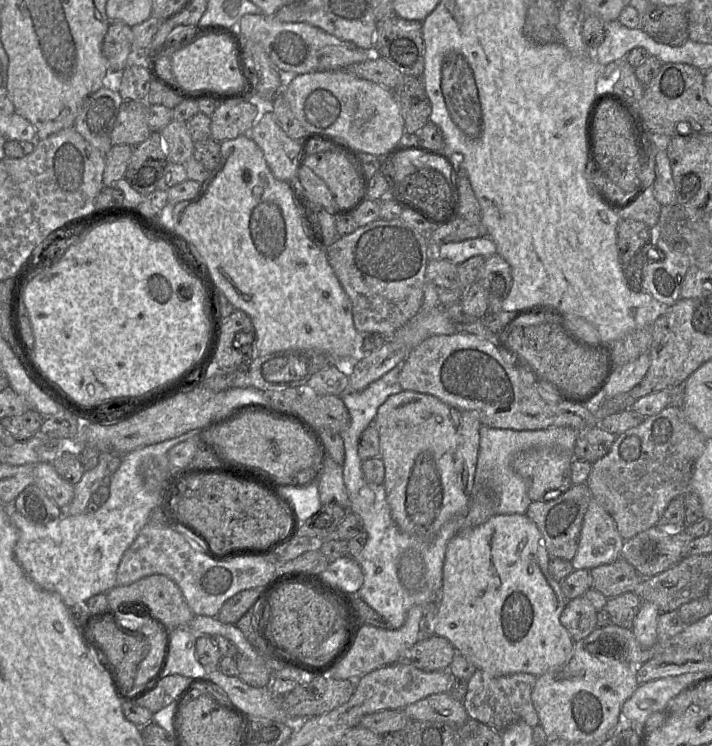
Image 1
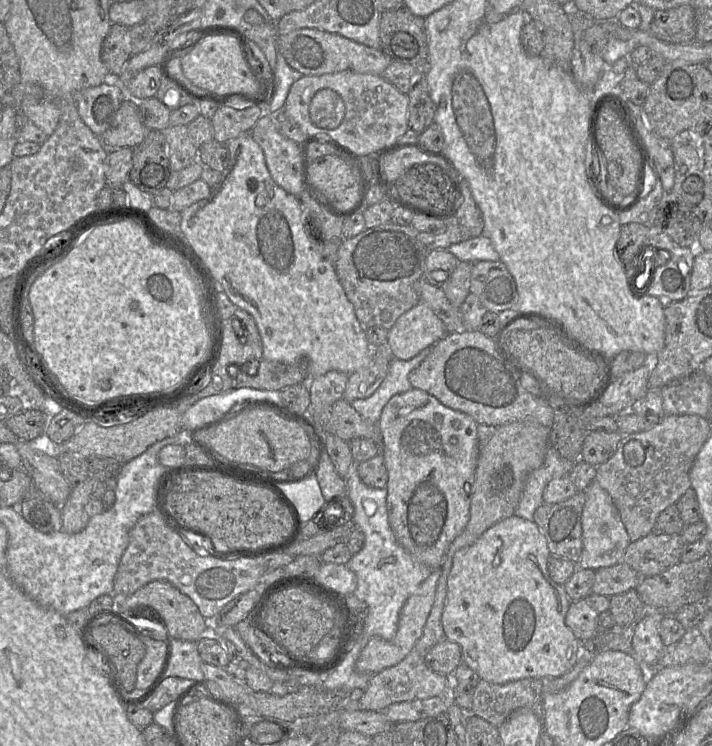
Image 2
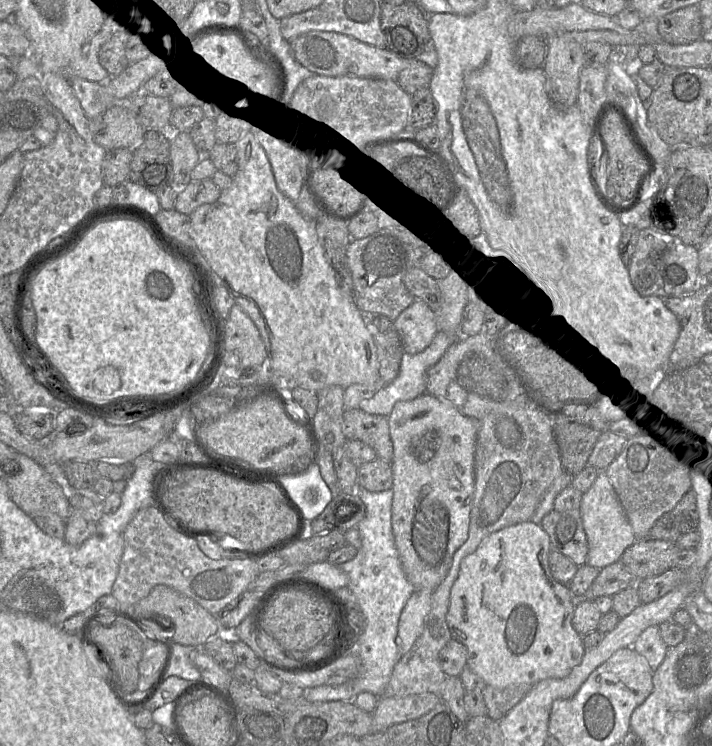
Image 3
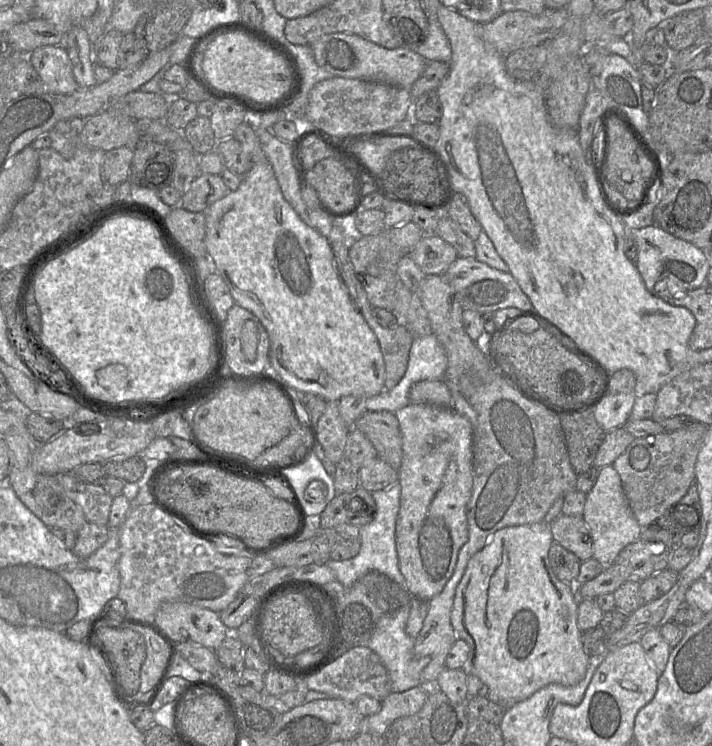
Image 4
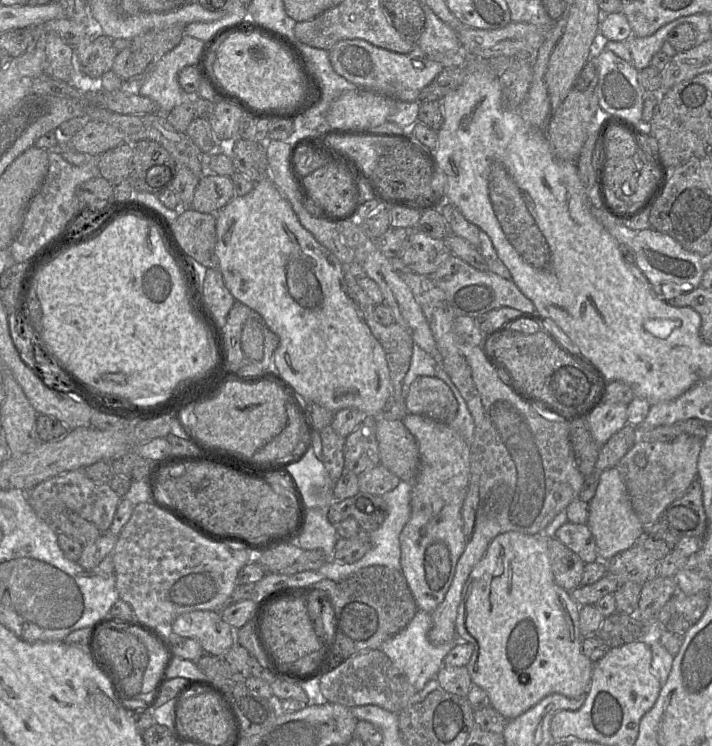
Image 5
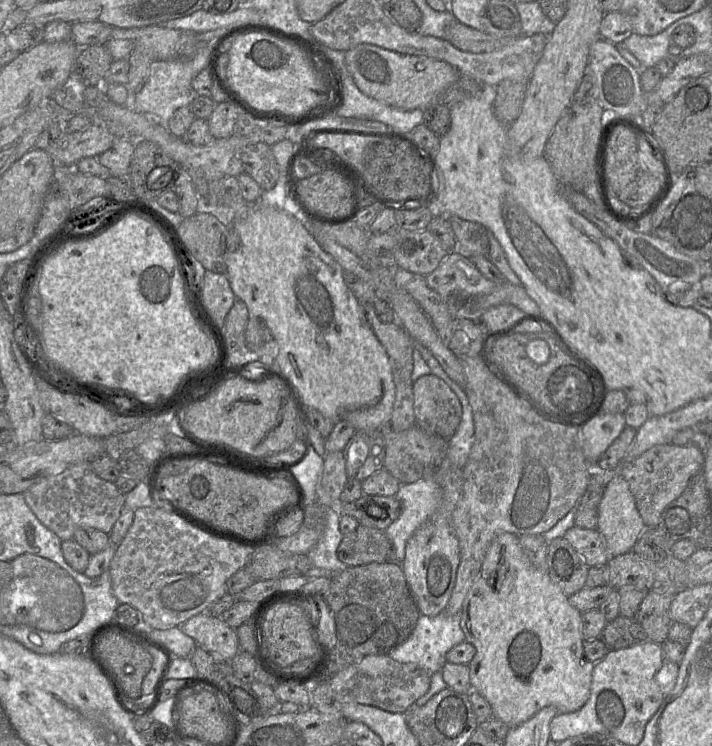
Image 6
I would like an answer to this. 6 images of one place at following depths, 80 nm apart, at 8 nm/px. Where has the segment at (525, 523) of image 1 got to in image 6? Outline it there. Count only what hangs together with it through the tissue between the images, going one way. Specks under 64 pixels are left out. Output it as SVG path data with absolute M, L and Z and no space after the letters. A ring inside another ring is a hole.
M502 532L496 535L491 541L481 570L469 588L460 610L460 627L465 635L465 641L471 643L476 653L468 664L470 673L471 689L480 693L491 705L493 714L509 727L516 727L532 718L536 713L545 707L554 707L558 713L570 713L579 710L589 699L592 684L592 673L594 663L586 659L584 655L584 637L581 630L582 613L574 608L568 601L568 597L552 581L545 570L536 568L524 553L519 536Z

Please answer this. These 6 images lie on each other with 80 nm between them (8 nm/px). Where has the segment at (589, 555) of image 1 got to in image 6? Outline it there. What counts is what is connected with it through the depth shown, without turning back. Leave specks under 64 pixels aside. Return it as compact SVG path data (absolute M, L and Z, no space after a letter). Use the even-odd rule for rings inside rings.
M617 475L605 486L603 496L597 506L597 530L604 537L610 556L632 551L633 545L646 529L636 507L635 498L625 479Z

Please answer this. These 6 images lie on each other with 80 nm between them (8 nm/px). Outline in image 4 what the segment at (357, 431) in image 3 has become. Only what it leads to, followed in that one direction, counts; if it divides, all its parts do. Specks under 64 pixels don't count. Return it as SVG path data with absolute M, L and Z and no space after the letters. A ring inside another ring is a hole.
M366 411L352 428L362 432L375 447L377 456L398 471L402 461L402 436L395 413Z

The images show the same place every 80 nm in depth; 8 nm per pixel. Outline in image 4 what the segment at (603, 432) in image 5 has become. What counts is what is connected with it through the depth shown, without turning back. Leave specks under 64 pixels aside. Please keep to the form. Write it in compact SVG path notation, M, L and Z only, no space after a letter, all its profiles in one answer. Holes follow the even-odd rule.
M635 391L630 393L609 394L594 409L597 423L605 432L622 427L629 419L638 397Z

